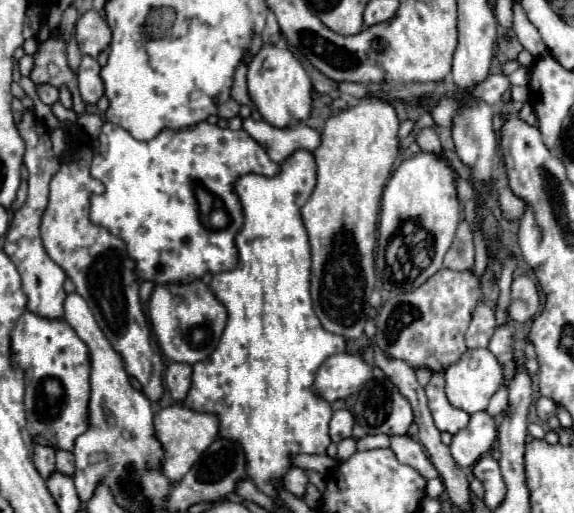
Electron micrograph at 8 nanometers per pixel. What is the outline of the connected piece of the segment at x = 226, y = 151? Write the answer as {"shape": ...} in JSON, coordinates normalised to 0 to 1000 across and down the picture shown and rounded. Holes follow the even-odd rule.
{"shape":[[[181,238],[178,246],[178,257],[171,265],[171,288],[164,292],[164,308],[160,308],[160,324],[157,324],[157,343],[174,351],[181,363],[185,363],[185,374],[178,378],[160,378],[157,382],[157,429],[160,437],[171,437],[171,441],[181,441],[185,448],[192,448],[199,460],[213,464],[220,472],[220,483],[223,483],[223,499],[237,511],[233,519],[233,534],[240,542],[240,550],[251,550],[251,546],[261,546],[268,554],[331,554],[338,546],[348,546],[359,530],[366,534],[380,534],[380,530],[394,530],[394,526],[408,526],[411,515],[415,515],[415,503],[411,503],[411,476],[408,476],[408,464],[422,441],[422,405],[418,405],[418,394],[411,386],[411,374],[408,374],[408,355],[415,351],[415,343],[422,339],[432,339],[432,335],[443,335],[443,339],[460,339],[460,343],[477,343],[484,339],[488,324],[481,316],[474,316],[463,300],[463,292],[443,277],[425,253],[397,253],[397,250],[383,250],[376,242],[362,242],[362,238],[348,238],[348,242],[338,242],[331,250],[321,250],[321,253],[282,253],[275,265],[268,265],[265,273],[258,277],[244,277],[237,269],[230,269],[216,250],[209,246],[199,246],[192,238]],[[345,382],[362,382],[362,394],[383,394],[394,421],[397,421],[397,441],[394,444],[373,444],[366,441],[359,429],[362,421],[352,417],[348,409],[348,390]]]}

